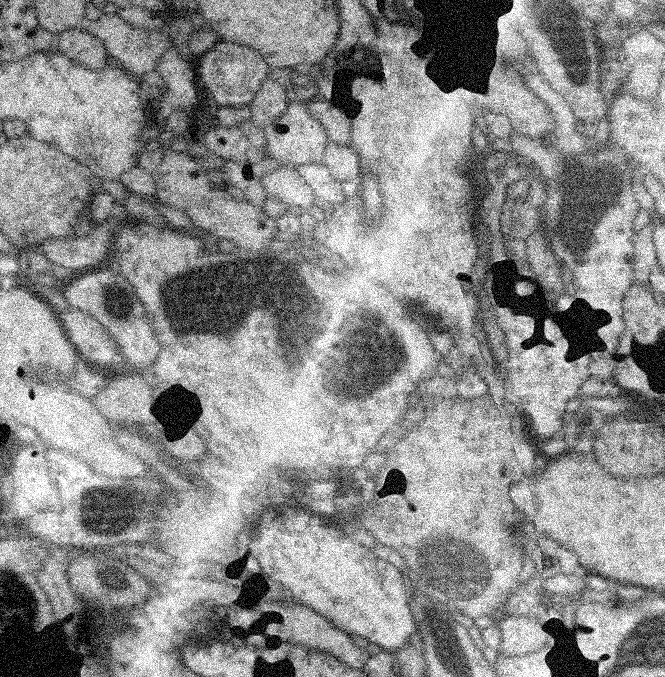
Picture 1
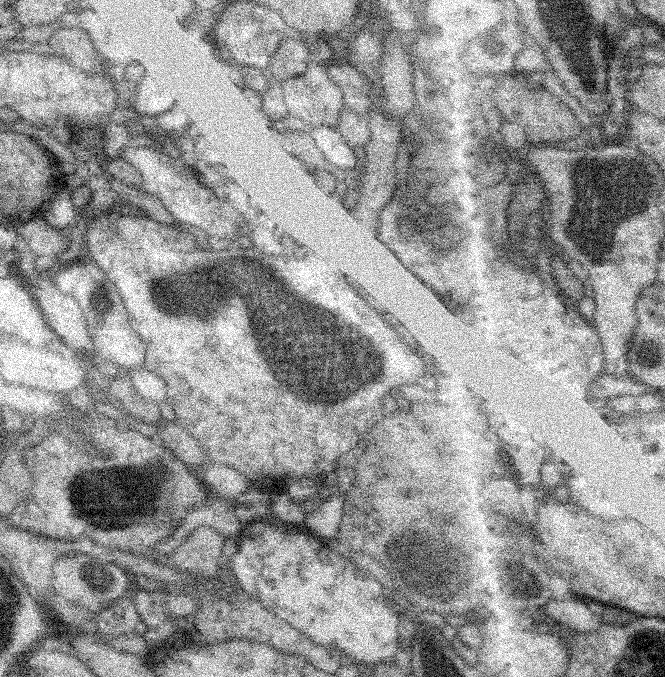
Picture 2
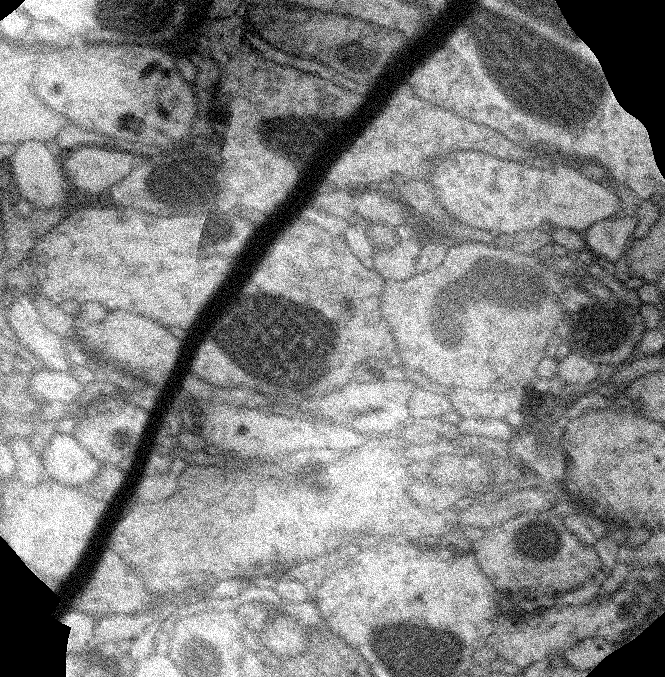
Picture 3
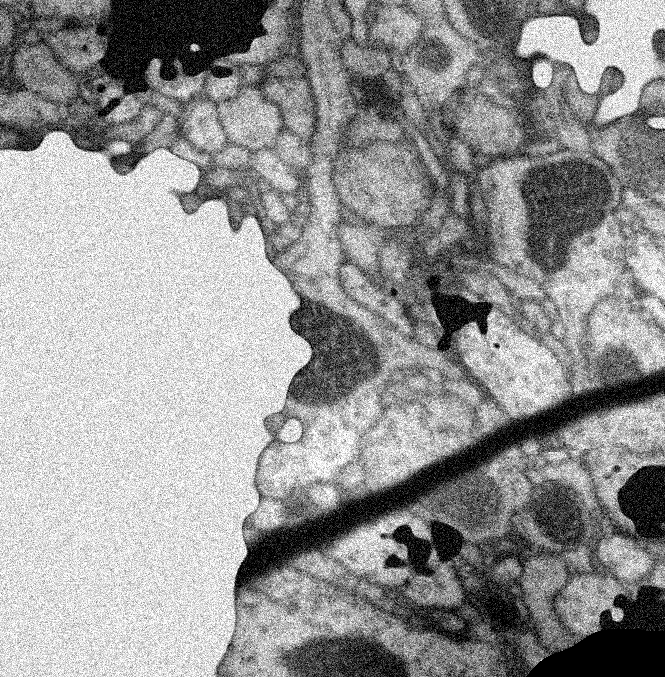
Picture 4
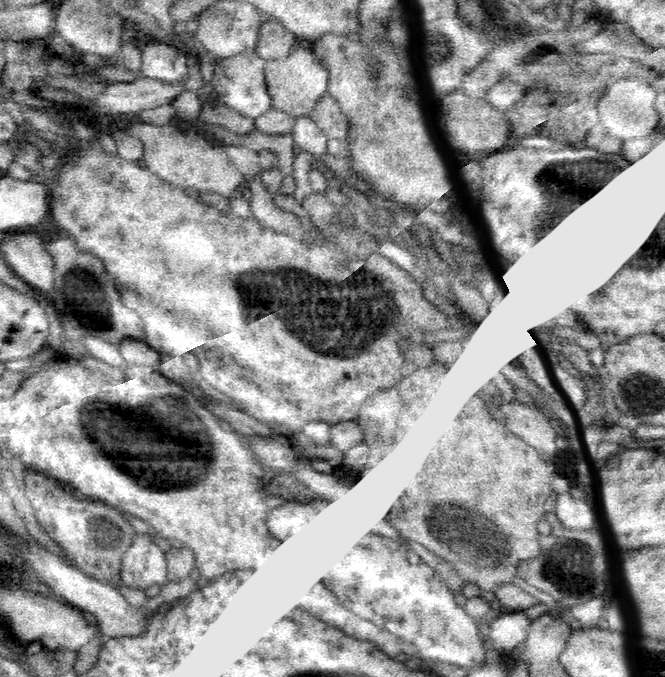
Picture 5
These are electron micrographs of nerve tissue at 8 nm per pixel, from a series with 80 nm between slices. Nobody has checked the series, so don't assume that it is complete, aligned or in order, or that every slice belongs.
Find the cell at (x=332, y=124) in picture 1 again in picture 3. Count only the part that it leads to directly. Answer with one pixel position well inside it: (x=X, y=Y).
(x=241, y=525)

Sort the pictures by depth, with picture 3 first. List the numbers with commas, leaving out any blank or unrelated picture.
3, 5, 4, 2, 1

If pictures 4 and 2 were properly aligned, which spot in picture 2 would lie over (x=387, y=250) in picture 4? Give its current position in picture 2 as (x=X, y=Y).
(x=430, y=236)

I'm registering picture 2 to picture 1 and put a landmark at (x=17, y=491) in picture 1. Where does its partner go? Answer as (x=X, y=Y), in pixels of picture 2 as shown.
(x=3, y=484)

